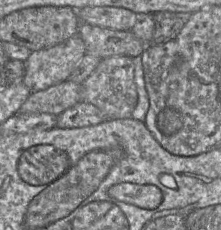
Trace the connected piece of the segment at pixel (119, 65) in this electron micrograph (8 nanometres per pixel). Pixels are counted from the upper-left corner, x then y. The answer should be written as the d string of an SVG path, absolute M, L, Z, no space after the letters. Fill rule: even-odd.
M112 56L101 60L94 72L81 84L80 98L80 102L96 106L106 120L131 118L138 101L133 58Z

